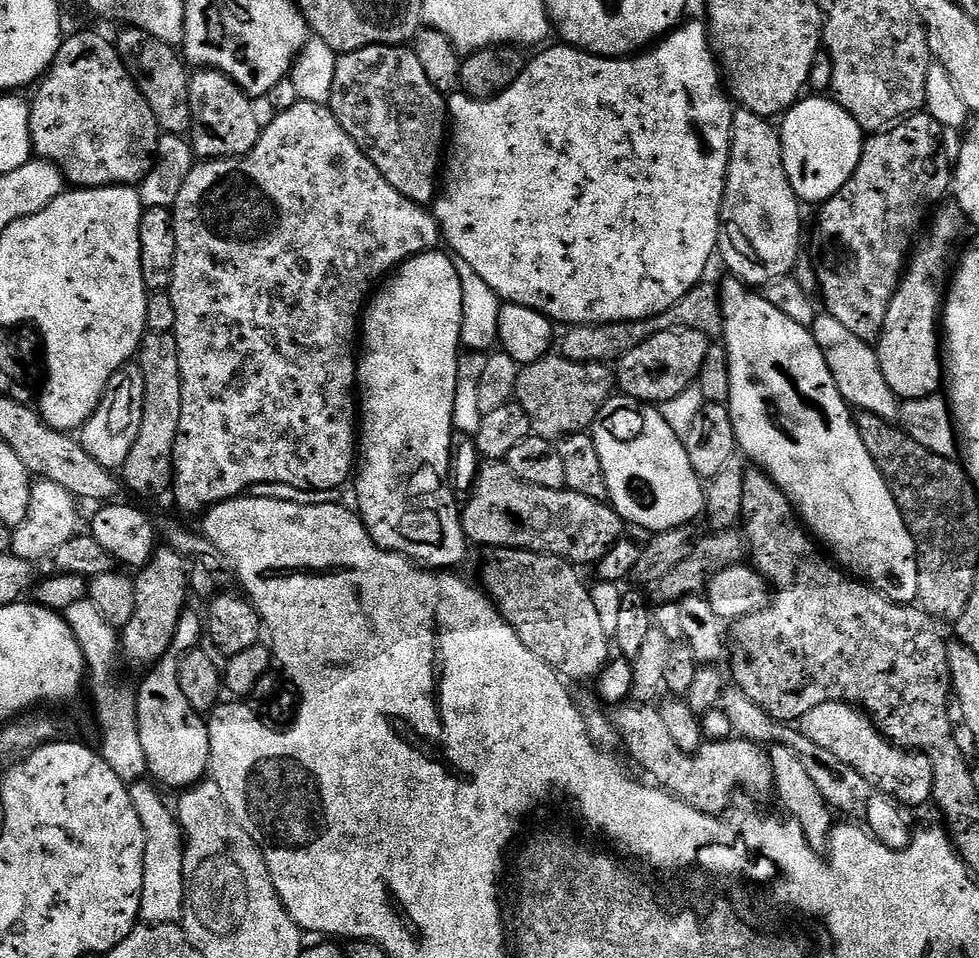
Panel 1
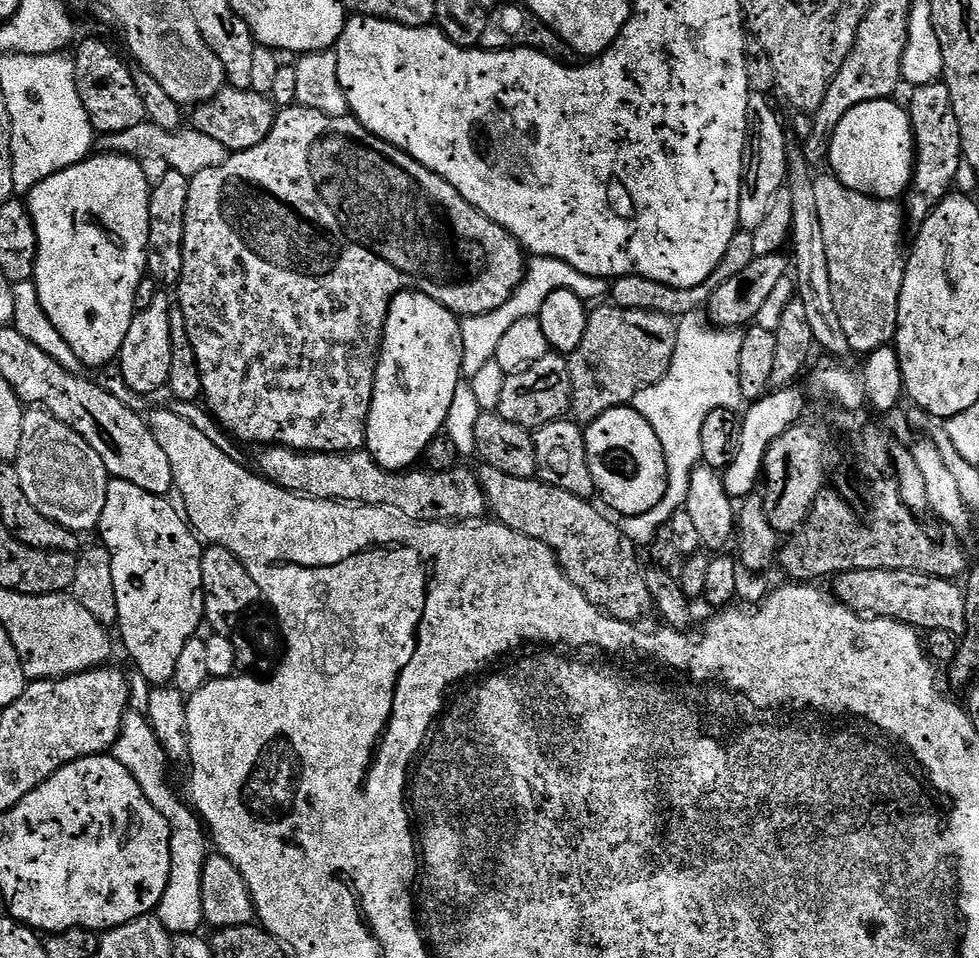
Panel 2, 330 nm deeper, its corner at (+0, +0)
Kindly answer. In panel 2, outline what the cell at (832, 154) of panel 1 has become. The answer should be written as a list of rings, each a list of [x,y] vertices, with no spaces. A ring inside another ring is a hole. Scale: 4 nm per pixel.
[[[895,99],[875,100],[854,106],[838,122],[828,147],[826,161],[831,175],[855,192],[875,196],[878,200],[899,201],[903,197],[909,180],[912,179],[912,165],[916,159],[916,142],[912,138],[912,119],[908,117],[907,107],[903,103],[895,104]]]

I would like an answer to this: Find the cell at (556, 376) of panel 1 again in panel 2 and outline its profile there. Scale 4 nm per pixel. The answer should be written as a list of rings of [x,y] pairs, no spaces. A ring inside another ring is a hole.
[[[596,306],[589,311],[588,325],[586,326],[586,334],[582,334],[582,342],[578,346],[578,350],[574,350],[568,356],[568,365],[570,366],[570,382],[572,383],[572,406],[571,415],[575,417],[581,425],[587,426],[596,420],[602,414],[606,414],[615,408],[623,408],[631,405],[635,396],[646,386],[657,384],[666,374],[666,370],[670,370],[670,362],[674,358],[674,346],[676,345],[677,321],[669,316],[666,312],[647,312],[646,310],[626,310],[625,308],[617,308],[615,306],[607,306],[608,308],[600,308],[604,306]]]

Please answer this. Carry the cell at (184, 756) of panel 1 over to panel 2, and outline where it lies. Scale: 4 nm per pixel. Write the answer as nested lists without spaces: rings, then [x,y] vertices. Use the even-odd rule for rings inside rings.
[[[115,478],[108,481],[108,493],[106,494],[106,510],[102,510],[98,535],[101,536],[103,547],[109,548],[112,552],[112,569],[114,570],[114,598],[118,598],[118,618],[116,624],[120,628],[120,640],[124,643],[126,651],[132,655],[132,660],[136,663],[136,668],[149,680],[152,686],[168,686],[172,684],[174,678],[174,666],[178,666],[178,658],[182,650],[186,647],[186,642],[190,642],[197,635],[196,632],[205,623],[204,619],[204,587],[202,586],[202,558],[204,548],[202,541],[195,532],[192,531],[191,524],[182,515],[181,509],[171,504],[171,499],[155,496],[142,486],[134,486],[134,482],[126,482]]]

